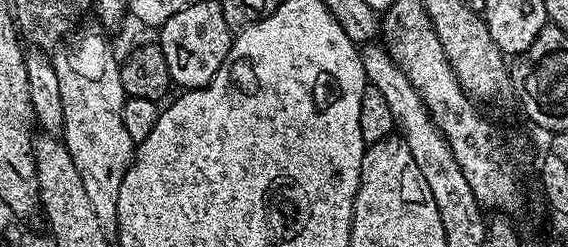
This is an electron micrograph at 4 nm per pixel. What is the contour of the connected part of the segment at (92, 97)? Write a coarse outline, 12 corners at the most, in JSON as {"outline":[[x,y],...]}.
{"outline":[[106,33],[52,53],[60,133],[106,230],[135,141]]}

